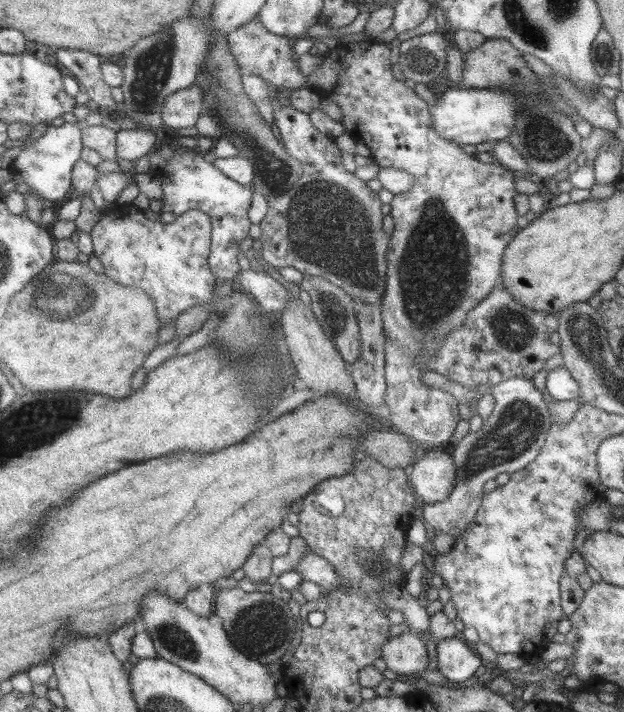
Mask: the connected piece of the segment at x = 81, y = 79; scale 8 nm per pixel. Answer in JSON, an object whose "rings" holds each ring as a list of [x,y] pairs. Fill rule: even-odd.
{"rings":[[[66,48],[54,53],[60,68],[80,84],[89,100],[97,104],[97,112],[103,116],[117,114],[119,105],[111,96],[110,86],[102,78],[99,56]]]}

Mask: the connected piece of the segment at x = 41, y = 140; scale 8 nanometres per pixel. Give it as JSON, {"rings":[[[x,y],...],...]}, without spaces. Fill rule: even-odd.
{"rings":[[[63,122],[60,126],[49,124],[45,132],[33,140],[33,144],[25,146],[17,153],[10,168],[16,180],[25,182],[40,198],[49,201],[61,200],[67,194],[67,190],[72,189],[71,170],[79,159],[82,148],[80,129],[75,123]]]}

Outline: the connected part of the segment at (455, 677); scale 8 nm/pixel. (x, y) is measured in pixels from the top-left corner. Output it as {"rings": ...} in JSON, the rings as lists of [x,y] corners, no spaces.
{"rings":[[[449,637],[435,640],[436,668],[449,682],[463,682],[471,678],[483,660],[467,647],[467,642]]]}

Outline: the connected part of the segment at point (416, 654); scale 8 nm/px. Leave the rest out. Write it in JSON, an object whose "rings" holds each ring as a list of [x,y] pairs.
{"rings":[[[411,630],[391,637],[381,645],[381,656],[386,669],[397,675],[415,675],[425,670],[429,654],[425,643]]]}

